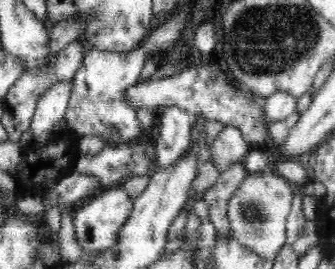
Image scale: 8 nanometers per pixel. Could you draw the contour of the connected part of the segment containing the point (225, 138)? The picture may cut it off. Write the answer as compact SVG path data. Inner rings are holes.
M225 126L214 141L208 145L211 152L210 162L214 162L222 173L232 164L241 162L249 152L249 148L250 145L240 130L233 126Z

